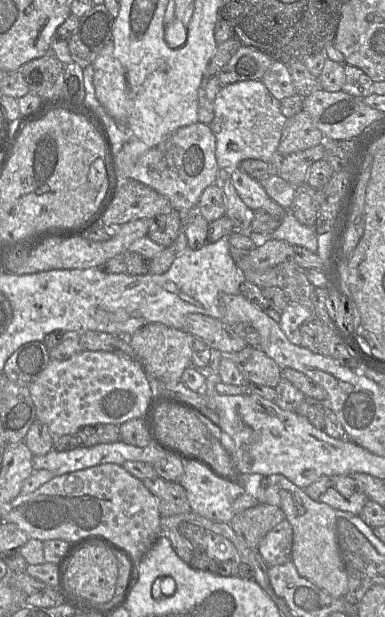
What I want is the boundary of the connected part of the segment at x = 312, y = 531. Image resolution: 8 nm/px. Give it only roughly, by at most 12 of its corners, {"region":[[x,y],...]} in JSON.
{"region":[[282,474],[268,476],[293,529],[300,576],[348,591],[336,510]]}

